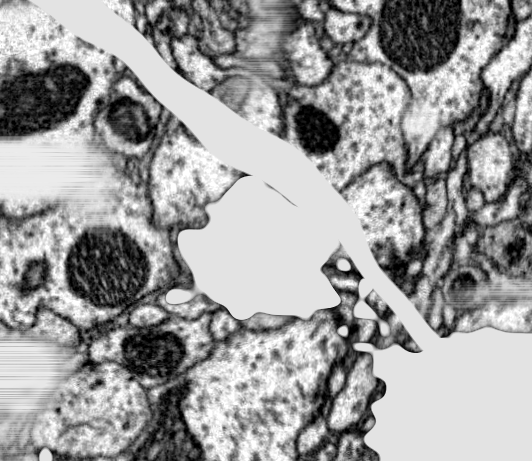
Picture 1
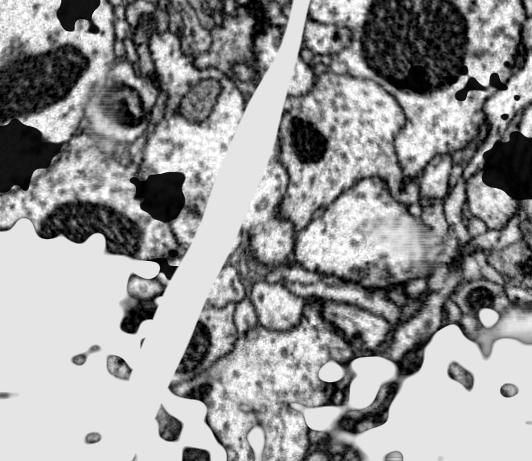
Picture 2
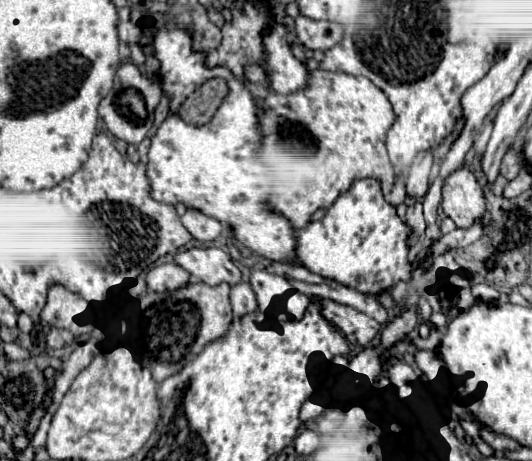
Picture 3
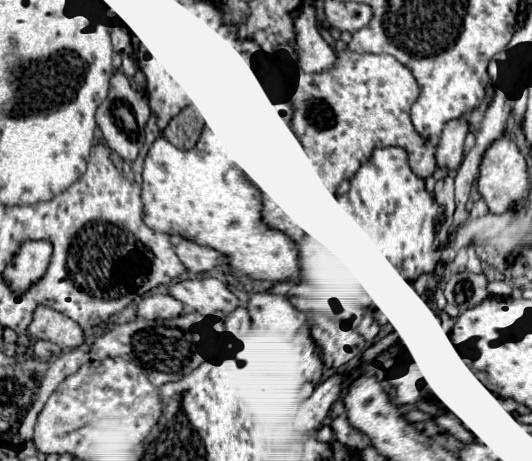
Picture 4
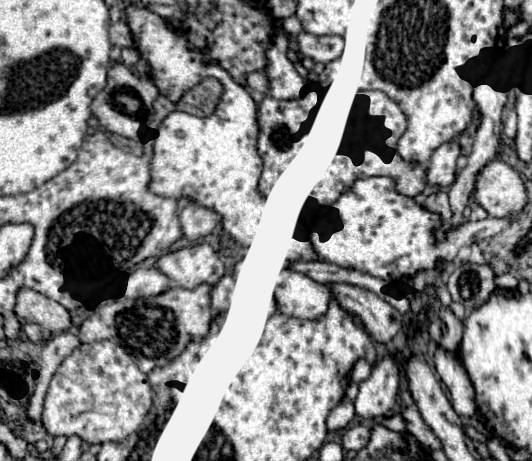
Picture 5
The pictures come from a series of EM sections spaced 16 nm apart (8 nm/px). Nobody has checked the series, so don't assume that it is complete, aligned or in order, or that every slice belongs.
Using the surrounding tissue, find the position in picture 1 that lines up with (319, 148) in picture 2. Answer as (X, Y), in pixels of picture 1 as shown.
(329, 137)

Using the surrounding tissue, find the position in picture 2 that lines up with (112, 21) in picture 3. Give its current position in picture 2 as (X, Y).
(110, 19)

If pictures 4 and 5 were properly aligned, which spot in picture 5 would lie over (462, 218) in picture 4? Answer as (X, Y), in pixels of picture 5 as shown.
(460, 221)

